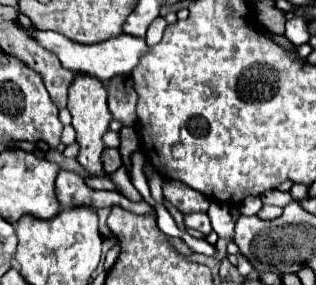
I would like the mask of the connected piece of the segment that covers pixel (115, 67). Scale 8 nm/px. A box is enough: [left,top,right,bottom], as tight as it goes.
[29,31,149,81]

